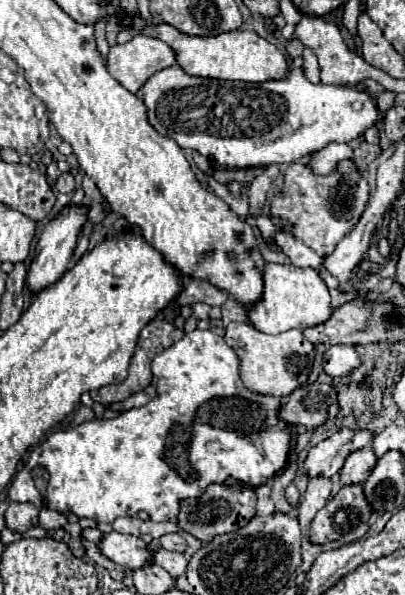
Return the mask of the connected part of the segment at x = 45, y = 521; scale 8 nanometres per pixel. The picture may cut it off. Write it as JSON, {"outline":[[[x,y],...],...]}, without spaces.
{"outline":[[[50,508],[40,510],[40,526],[44,526],[46,530],[58,530],[58,528],[64,528],[66,524],[68,524],[66,514],[50,510]]]}

